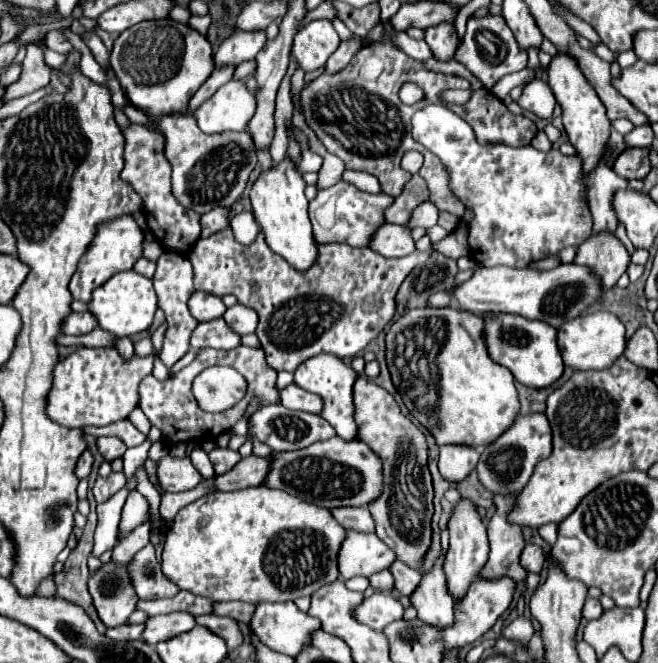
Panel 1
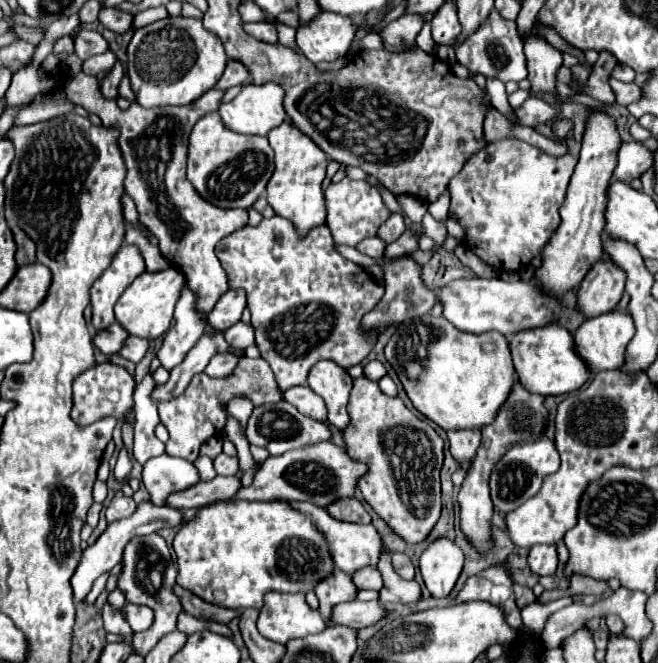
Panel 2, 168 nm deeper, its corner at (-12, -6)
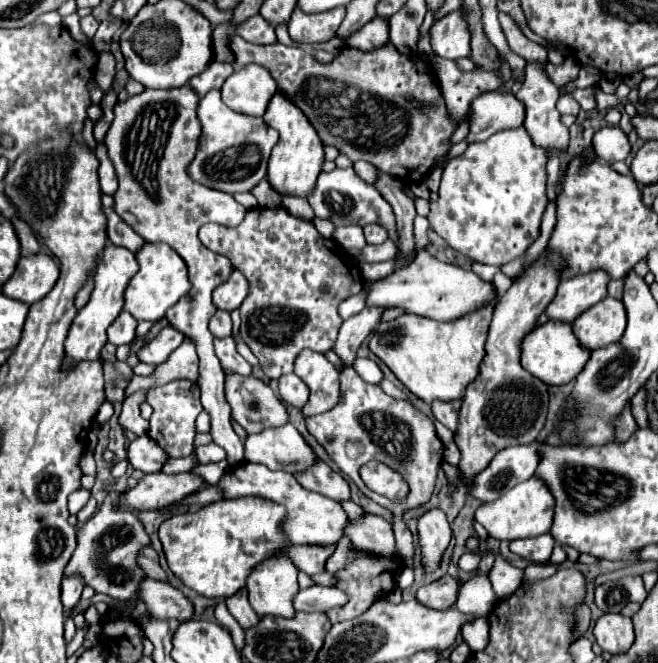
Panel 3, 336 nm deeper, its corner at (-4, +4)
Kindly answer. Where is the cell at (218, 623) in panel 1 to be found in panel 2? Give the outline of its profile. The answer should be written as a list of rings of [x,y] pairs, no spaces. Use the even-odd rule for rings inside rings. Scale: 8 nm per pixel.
[[[186,612],[178,614],[178,630],[184,632],[184,634],[194,634],[194,632],[210,630],[210,632],[216,632],[216,634],[222,634],[222,636],[232,636],[232,632],[230,632],[230,628],[226,624],[218,624],[218,622],[212,622],[212,620],[194,618],[194,616],[186,614]]]

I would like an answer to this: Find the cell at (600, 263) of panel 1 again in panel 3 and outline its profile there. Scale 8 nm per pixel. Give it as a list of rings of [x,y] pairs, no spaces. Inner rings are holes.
[[[604,270],[562,280],[554,300],[546,308],[548,318],[572,324],[578,314],[608,296],[608,282],[610,276],[604,274]]]

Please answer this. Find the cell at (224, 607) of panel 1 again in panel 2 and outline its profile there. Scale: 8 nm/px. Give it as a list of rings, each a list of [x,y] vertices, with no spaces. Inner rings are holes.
[[[178,584],[174,586],[174,594],[180,598],[180,604],[182,604],[182,608],[188,614],[192,614],[196,618],[202,618],[202,620],[216,620],[216,622],[228,624],[234,616],[240,614],[238,610],[230,610],[230,608],[222,608],[222,606],[208,604],[202,598],[198,598],[196,594],[192,594],[190,590],[186,590],[186,588],[178,586]]]

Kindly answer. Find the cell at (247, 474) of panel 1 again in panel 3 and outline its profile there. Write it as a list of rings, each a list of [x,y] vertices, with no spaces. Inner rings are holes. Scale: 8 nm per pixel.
[[[194,472],[184,474],[148,474],[134,488],[122,494],[122,508],[128,510],[160,510],[184,500],[204,486],[204,478]]]

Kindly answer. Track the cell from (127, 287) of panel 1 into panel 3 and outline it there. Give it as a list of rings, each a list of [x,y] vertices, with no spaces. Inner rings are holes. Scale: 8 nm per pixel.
[[[144,244],[136,252],[136,260],[140,262],[140,270],[132,276],[124,292],[124,310],[130,312],[138,322],[158,322],[164,318],[166,310],[176,304],[176,300],[180,300],[180,296],[184,296],[190,288],[186,264],[168,244]]]

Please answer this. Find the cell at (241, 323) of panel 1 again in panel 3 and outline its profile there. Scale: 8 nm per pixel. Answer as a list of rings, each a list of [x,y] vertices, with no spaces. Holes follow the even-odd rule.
[[[216,312],[216,316],[212,316],[210,320],[210,332],[216,336],[216,338],[226,338],[226,336],[232,336],[232,318],[228,312]]]

